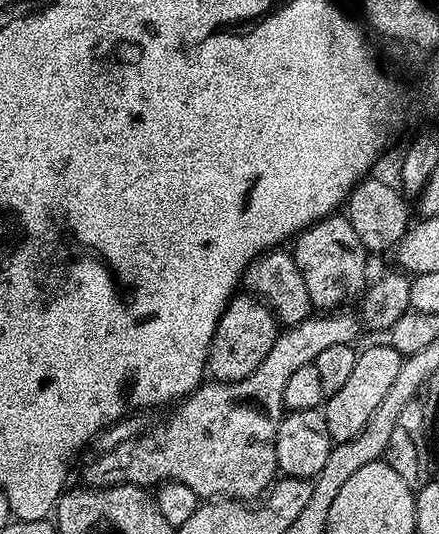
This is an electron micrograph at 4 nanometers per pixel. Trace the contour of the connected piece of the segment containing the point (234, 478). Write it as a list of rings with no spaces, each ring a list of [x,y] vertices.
[[[336,309],[330,313],[312,314],[310,319],[280,330],[273,349],[269,349],[269,357],[265,357],[265,361],[261,361],[261,365],[257,365],[257,369],[253,369],[249,377],[232,383],[207,381],[196,387],[185,402],[178,406],[179,412],[164,427],[155,427],[152,431],[144,430],[134,439],[127,439],[117,447],[104,450],[100,459],[88,465],[87,472],[83,475],[84,481],[87,482],[84,484],[88,488],[98,489],[131,483],[134,487],[151,489],[161,483],[181,481],[181,485],[189,485],[193,493],[207,501],[220,497],[244,501],[258,500],[264,493],[270,492],[280,474],[275,442],[279,422],[285,414],[283,398],[289,376],[301,369],[301,365],[314,363],[315,358],[332,345],[354,344],[359,329],[361,330],[360,316],[354,310],[351,312],[351,309]]]

